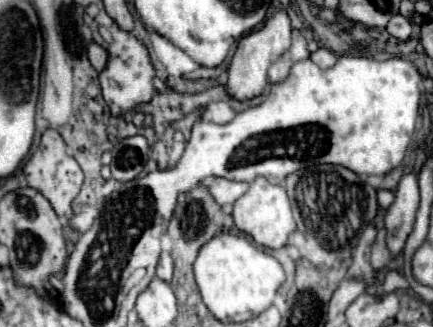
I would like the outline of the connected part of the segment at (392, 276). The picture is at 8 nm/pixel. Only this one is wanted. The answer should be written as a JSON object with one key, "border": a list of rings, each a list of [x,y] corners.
{"border":[[[388,271],[386,279],[384,279],[384,291],[390,293],[390,291],[396,291],[396,289],[410,289],[410,285],[408,285],[406,277],[400,275],[398,271]]]}

